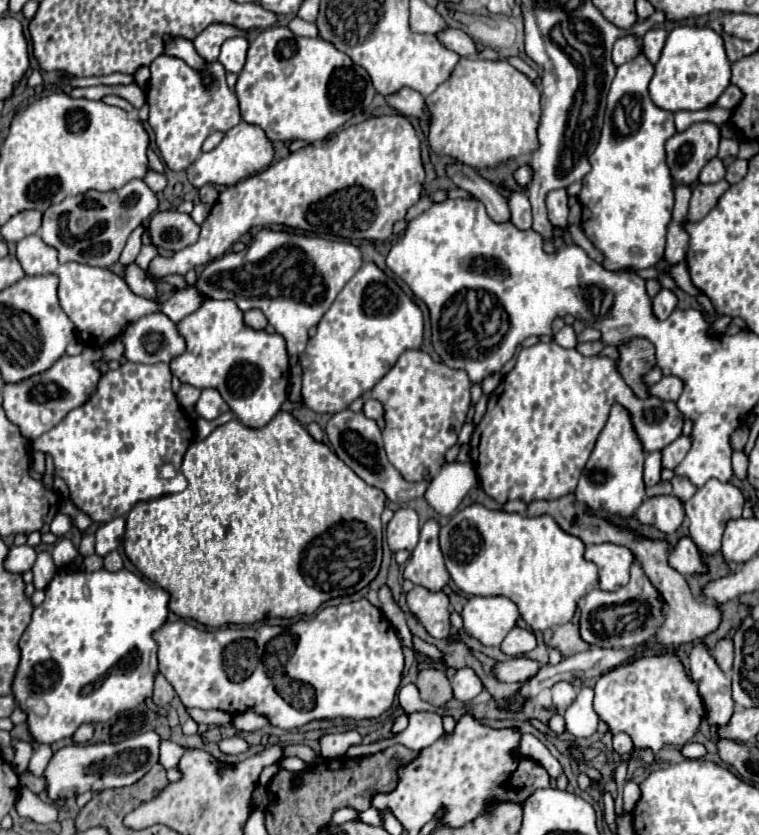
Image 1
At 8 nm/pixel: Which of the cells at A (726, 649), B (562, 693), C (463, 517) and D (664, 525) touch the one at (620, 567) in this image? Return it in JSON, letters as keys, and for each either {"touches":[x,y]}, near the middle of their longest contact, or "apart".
{"A":"apart","B":"apart","C":{"touches":[594,564]},"D":"apart"}

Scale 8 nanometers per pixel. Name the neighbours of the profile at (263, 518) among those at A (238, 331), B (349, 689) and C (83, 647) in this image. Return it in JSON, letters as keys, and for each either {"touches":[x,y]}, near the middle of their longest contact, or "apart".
{"A":{"touches":[258,427]},"B":{"touches":[196,623]},"C":{"touches":[155,585]}}

